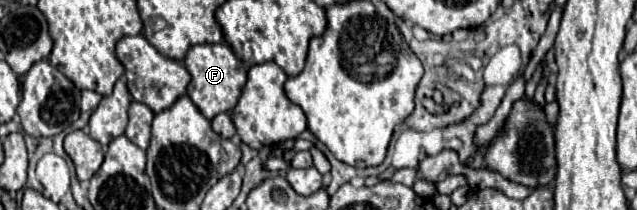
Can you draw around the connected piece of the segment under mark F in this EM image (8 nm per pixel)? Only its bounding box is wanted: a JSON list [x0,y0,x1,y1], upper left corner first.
[183,43,247,119]

